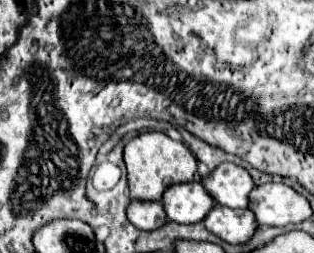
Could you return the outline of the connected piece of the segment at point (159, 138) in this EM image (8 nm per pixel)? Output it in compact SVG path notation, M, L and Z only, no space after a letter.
M145 131L133 137L125 149L123 149L123 161L127 167L127 179L129 179L129 195L131 199L141 201L159 201L165 187L173 183L187 183L187 181L199 181L201 175L197 171L197 159L191 155L191 151L181 141L173 141L169 135L161 131Z

